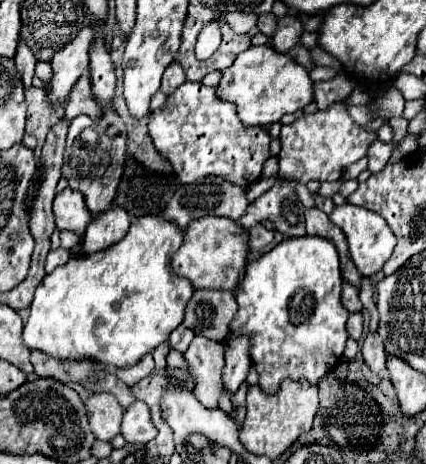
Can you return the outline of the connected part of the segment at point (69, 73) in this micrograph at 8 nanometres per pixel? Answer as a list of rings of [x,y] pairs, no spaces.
[[[85,26],[63,50],[53,54],[51,58],[53,76],[51,76],[51,88],[47,92],[47,100],[51,106],[61,104],[69,96],[73,84],[83,74],[83,70],[87,70],[91,40],[93,40],[93,30]]]

